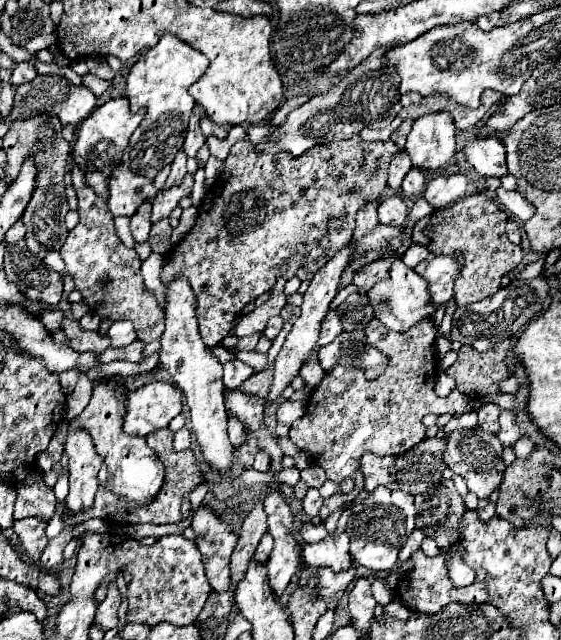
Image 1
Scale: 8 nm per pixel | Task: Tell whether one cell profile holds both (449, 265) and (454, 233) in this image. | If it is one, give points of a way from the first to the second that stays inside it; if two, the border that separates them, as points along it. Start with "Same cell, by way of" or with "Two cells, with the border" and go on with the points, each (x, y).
Two cells, with the border (430, 253), (436, 255), (456, 254), (460, 258), (461, 264), (463, 264), (463, 269), (461, 270), (459, 276), (457, 276), (454, 285), (454, 298)

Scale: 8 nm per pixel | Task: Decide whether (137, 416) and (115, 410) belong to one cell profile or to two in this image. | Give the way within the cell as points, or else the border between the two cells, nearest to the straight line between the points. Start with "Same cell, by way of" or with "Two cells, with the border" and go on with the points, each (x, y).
Two cells, with the border (129, 390), (126, 401), (127, 411), (124, 423), (122, 423), (122, 429), (127, 434), (145, 437)

